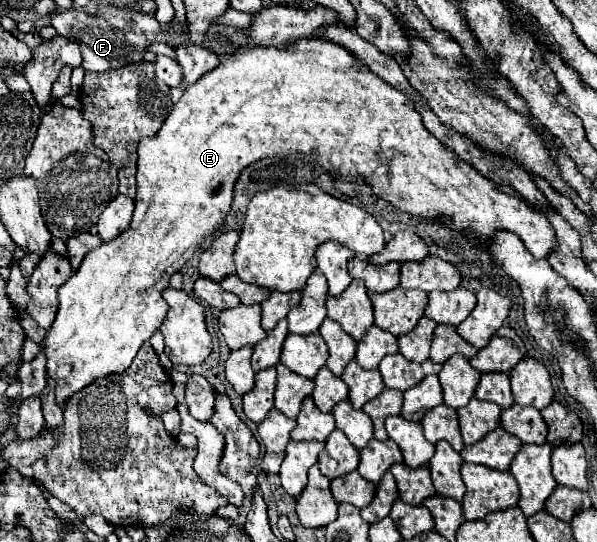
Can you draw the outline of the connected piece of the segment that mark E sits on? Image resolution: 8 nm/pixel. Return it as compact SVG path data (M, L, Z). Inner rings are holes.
M298 39L298 41L294 41L286 49L244 47L244 49L238 49L238 53L222 59L220 65L216 69L212 69L210 73L206 73L198 83L190 85L184 91L184 95L180 97L180 101L174 105L172 113L164 121L164 125L158 131L158 135L154 139L142 139L140 141L140 145L138 145L138 171L136 171L138 193L136 193L136 199L134 199L136 209L134 209L130 227L120 235L120 239L112 239L110 243L104 243L102 247L90 251L86 255L86 259L82 261L80 269L76 273L72 273L72 277L58 289L58 301L60 301L58 315L56 315L52 327L48 329L46 337L44 337L42 351L46 355L48 377L52 377L56 381L54 395L56 395L56 403L60 407L64 407L64 403L74 393L78 393L80 389L88 387L96 379L108 377L112 373L124 373L130 367L130 363L136 357L136 353L142 347L142 343L146 343L154 335L154 331L158 331L158 327L162 325L162 319L166 317L166 311L168 311L168 303L162 299L162 291L168 287L168 281L170 281L172 273L176 273L183 267L181 265L184 264L184 257L190 257L206 241L206 237L210 237L220 227L220 223L226 219L226 215L230 211L230 203L232 203L232 189L234 189L234 183L236 183L238 175L242 173L242 169L246 169L250 163L254 163L258 159L264 159L264 157L290 157L292 155L297 155L303 159L309 159L309 156L312 155L312 159L314 158L318 165L322 165L330 175L334 175L340 181L362 177L372 187L372 191L378 197L386 199L388 203L392 203L400 211L418 213L420 217L424 217L428 221L436 221L440 225L448 225L454 233L466 235L476 247L484 249L490 243L490 239L494 237L494 233L498 233L498 231L510 231L510 233L518 235L522 239L522 243L528 247L528 251L536 259L548 257L558 247L554 227L546 219L546 215L542 215L532 205L528 205L512 187L492 183L490 179L482 177L470 163L460 161L458 155L454 155L444 143L440 143L422 125L420 113L414 109L412 99L408 101L408 97L402 95L398 89L394 89L386 81L378 79L378 75L374 75L372 71L366 71L366 67L362 67L362 63L358 63L358 59L354 59L354 55L350 55L350 51L346 51L344 47L338 47L336 43L330 43L330 41L324 41L324 39Z

